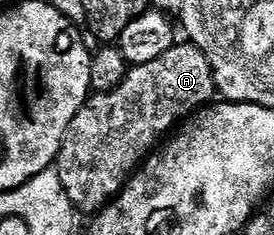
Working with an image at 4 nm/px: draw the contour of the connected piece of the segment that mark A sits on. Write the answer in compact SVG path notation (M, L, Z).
M188 42L175 43L173 48L167 50L165 54L160 54L153 62L130 67L118 88L90 95L85 105L75 114L55 161L59 180L76 211L81 214L83 212L96 214L110 200L117 199L130 176L145 163L150 153L178 125L188 120L193 113L206 107L217 95L217 83L213 77L211 62L207 62L207 54L203 54L203 50Z

